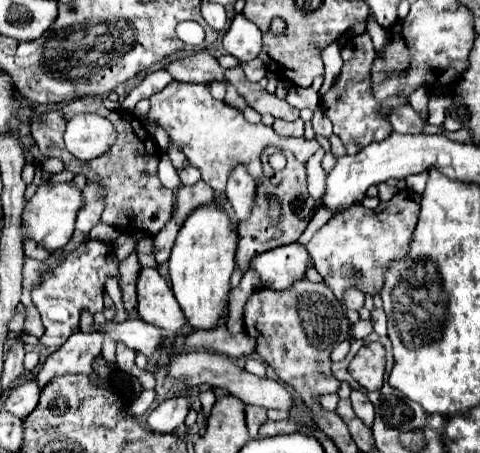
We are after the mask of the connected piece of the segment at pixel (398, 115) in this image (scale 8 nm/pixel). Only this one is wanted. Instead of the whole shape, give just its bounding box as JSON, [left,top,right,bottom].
[388,106,426,134]

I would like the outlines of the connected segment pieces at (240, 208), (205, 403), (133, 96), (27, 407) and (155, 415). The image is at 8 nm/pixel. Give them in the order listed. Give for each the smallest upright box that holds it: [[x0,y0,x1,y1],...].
[[226,164,256,220],[199,391,216,423],[120,69,173,112],[4,380,40,418],[148,394,194,434]]

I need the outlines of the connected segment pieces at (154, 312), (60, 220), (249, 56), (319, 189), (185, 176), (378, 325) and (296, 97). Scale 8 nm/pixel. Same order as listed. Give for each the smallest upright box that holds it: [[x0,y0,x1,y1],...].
[[138,268,186,334],[22,163,82,252],[224,14,262,64],[308,148,326,198],[178,166,200,186],[372,308,386,336],[286,86,318,110]]

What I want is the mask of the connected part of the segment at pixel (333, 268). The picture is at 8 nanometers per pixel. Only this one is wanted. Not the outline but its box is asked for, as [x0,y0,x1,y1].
[306,190,422,304]

